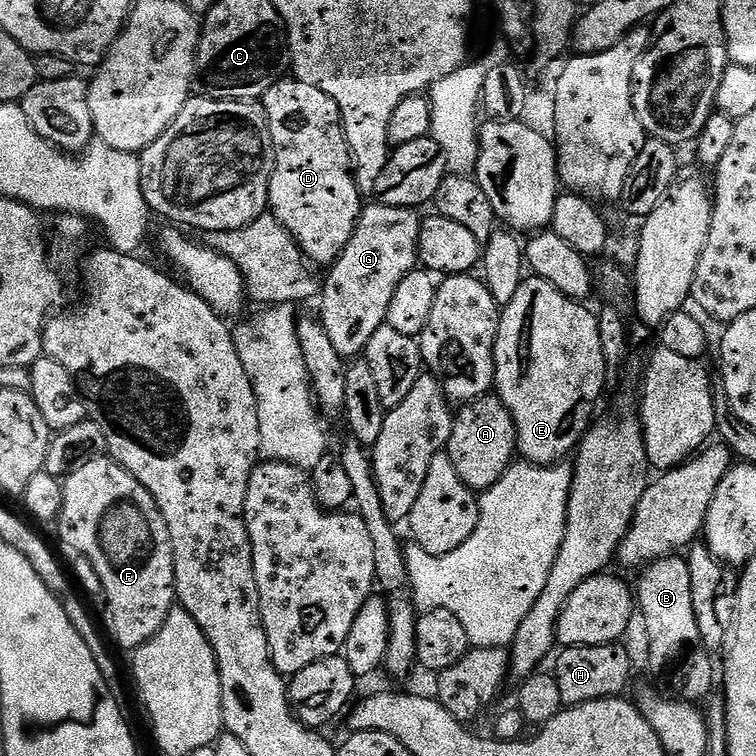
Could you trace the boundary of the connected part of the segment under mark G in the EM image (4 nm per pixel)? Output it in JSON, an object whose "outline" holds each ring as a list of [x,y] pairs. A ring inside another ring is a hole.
{"outline":[[[372,202],[369,208],[367,205],[361,211],[350,242],[346,242],[335,264],[327,269],[328,277],[322,280],[322,287],[318,292],[318,301],[320,300],[318,319],[323,324],[326,334],[330,334],[330,342],[334,342],[334,350],[338,350],[340,356],[359,357],[370,342],[370,338],[374,338],[374,330],[378,330],[386,323],[390,298],[394,298],[398,282],[402,282],[402,278],[406,278],[406,274],[410,274],[417,267],[421,223],[421,213],[414,208],[395,208]]]}

